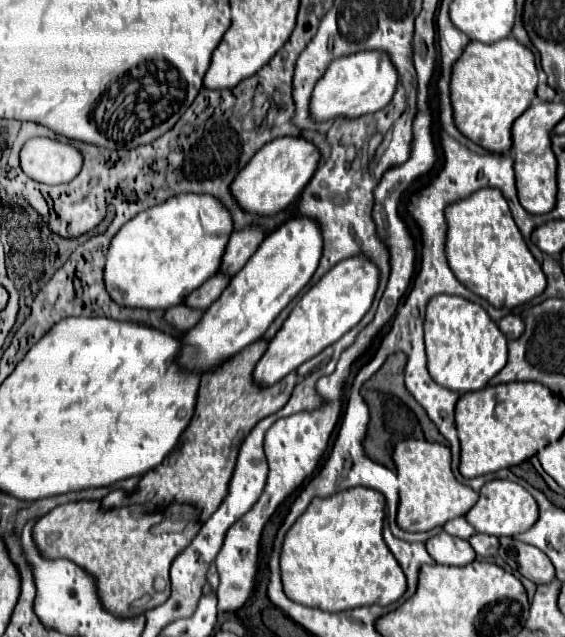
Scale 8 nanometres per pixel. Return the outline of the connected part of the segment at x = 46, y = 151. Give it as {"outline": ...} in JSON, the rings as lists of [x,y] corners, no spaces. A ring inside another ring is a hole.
{"outline":[[[31,138],[21,150],[23,172],[43,184],[71,182],[83,168],[83,154],[53,138]]]}

